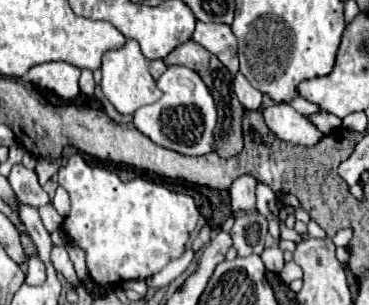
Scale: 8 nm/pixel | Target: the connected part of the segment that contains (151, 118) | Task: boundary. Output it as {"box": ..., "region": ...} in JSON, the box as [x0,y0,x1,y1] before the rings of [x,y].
{"box":[133,66,217,156],"region":[[[169,66],[165,74],[157,80],[157,86],[163,92],[163,98],[135,112],[133,116],[135,128],[143,132],[147,138],[151,138],[155,144],[185,156],[205,156],[213,152],[217,106],[199,74],[185,66]]]}

